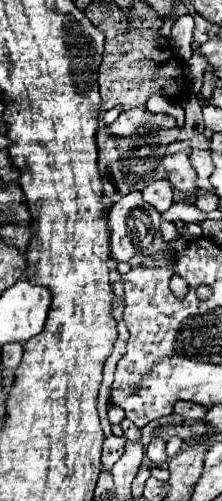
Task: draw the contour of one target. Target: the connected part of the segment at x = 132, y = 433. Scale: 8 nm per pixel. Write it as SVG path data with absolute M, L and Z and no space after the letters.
M124 418L120 426L122 426L122 430L124 430L126 440L132 440L132 442L134 442L134 440L140 440L140 438L142 438L142 432L140 432L128 418Z

